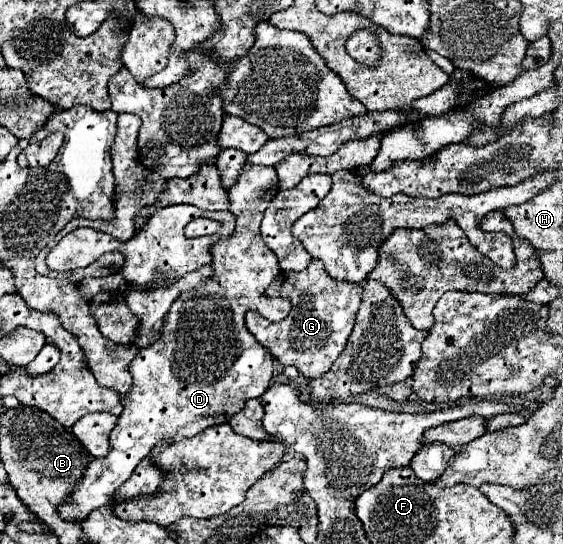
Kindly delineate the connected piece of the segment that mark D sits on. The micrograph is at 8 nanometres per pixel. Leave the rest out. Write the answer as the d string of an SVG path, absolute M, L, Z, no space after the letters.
M245 166L245 168L243 168L243 174L239 176L239 182L229 190L229 202L231 202L229 210L237 216L235 234L233 234L229 240L223 240L223 242L219 242L219 244L215 244L215 246L211 248L211 250L213 250L213 262L211 262L211 266L213 266L215 276L211 278L211 282L205 282L203 286L197 286L195 290L181 294L181 296L173 302L173 306L171 306L171 310L169 310L169 314L167 314L167 322L163 324L159 342L151 344L147 350L141 348L139 354L137 354L137 358L129 364L129 372L131 372L131 376L133 376L133 390L123 396L123 408L125 408L125 410L123 410L123 414L119 416L119 424L117 424L115 430L111 432L111 452L107 454L107 458L97 458L97 460L93 460L93 462L89 464L89 468L87 468L87 472L85 472L85 478L83 478L81 484L75 488L73 496L67 500L67 504L63 504L63 506L59 508L59 516L61 516L63 520L85 520L91 510L111 504L111 494L113 494L113 490L117 490L117 488L131 476L131 472L135 470L135 466L153 450L153 446L155 446L157 442L161 442L161 440L179 442L179 440L183 440L183 438L193 438L195 434L203 432L203 430L209 428L209 426L225 424L233 414L237 414L237 412L245 406L247 400L263 396L263 392L269 388L269 380L271 380L271 374L273 374L273 356L271 356L271 352L269 352L267 348L263 348L263 346L251 336L251 332L245 328L245 312L254 310L269 321L278 322L285 318L289 314L289 310L291 310L291 304L289 304L289 302L283 302L283 298L269 298L269 296L265 294L265 290L269 288L269 284L271 284L271 282L275 280L275 276L281 272L275 254L265 246L265 242L263 242L263 238L261 238L261 232L259 232L261 220L263 220L263 212L265 212L267 206L269 206L269 202L273 200L273 194L277 194L277 174L275 174L274 168L271 168L271 166Z

